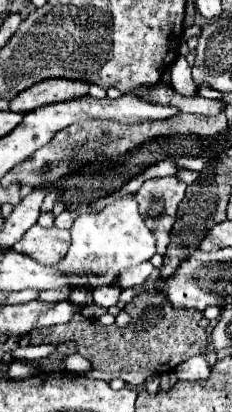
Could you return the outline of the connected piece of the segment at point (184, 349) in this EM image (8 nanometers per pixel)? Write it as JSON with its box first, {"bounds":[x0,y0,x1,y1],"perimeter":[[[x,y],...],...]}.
{"bounds":[30,293,208,385],"perimeter":[[[140,293],[126,305],[126,311],[132,317],[132,323],[124,329],[116,325],[102,327],[100,321],[86,319],[80,313],[74,313],[74,317],[66,325],[34,329],[30,333],[30,343],[42,345],[74,341],[78,345],[78,353],[92,363],[92,371],[86,373],[88,377],[104,379],[108,383],[120,377],[128,385],[142,385],[148,373],[170,373],[180,363],[188,361],[194,355],[204,355],[208,349],[206,331],[198,325],[202,315],[194,313],[192,309],[174,309],[174,305],[170,305],[170,301],[162,297],[162,293]]]}

